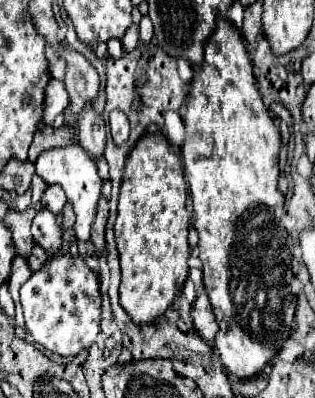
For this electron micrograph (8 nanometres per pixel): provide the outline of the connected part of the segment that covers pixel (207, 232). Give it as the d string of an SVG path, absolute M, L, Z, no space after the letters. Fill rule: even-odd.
M222 17L204 45L202 67L194 69L192 91L186 111L182 111L182 119L186 125L182 161L194 209L192 225L200 237L198 251L204 263L204 287L220 325L220 331L214 337L214 347L228 373L240 379L252 379L262 373L294 329L296 295L290 291L290 281L294 279L292 245L288 231L280 225L284 215L284 193L278 189L278 153L282 147L280 129L256 89L242 35Z

